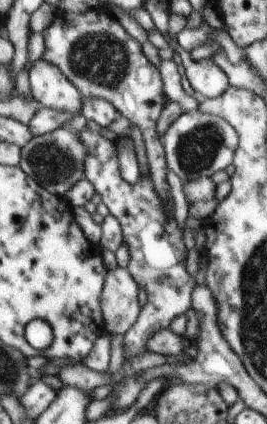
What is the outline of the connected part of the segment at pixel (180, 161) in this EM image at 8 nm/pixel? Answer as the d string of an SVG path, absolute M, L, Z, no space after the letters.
M201 111L182 114L162 136L165 148L167 168L173 171L183 182L209 177L217 171L226 169L232 163L238 145L238 136L234 128L217 115Z

